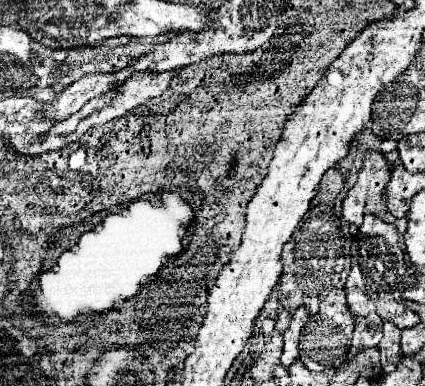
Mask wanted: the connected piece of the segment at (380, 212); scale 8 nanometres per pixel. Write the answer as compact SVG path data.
M367 150L363 166L359 170L359 178L343 200L343 218L355 226L361 226L363 214L373 210L373 214L377 214L377 216L385 218L385 222L389 222L389 210L387 210L387 202L385 202L385 186L387 186L389 178L391 178L391 166L385 162L385 156L379 150Z

